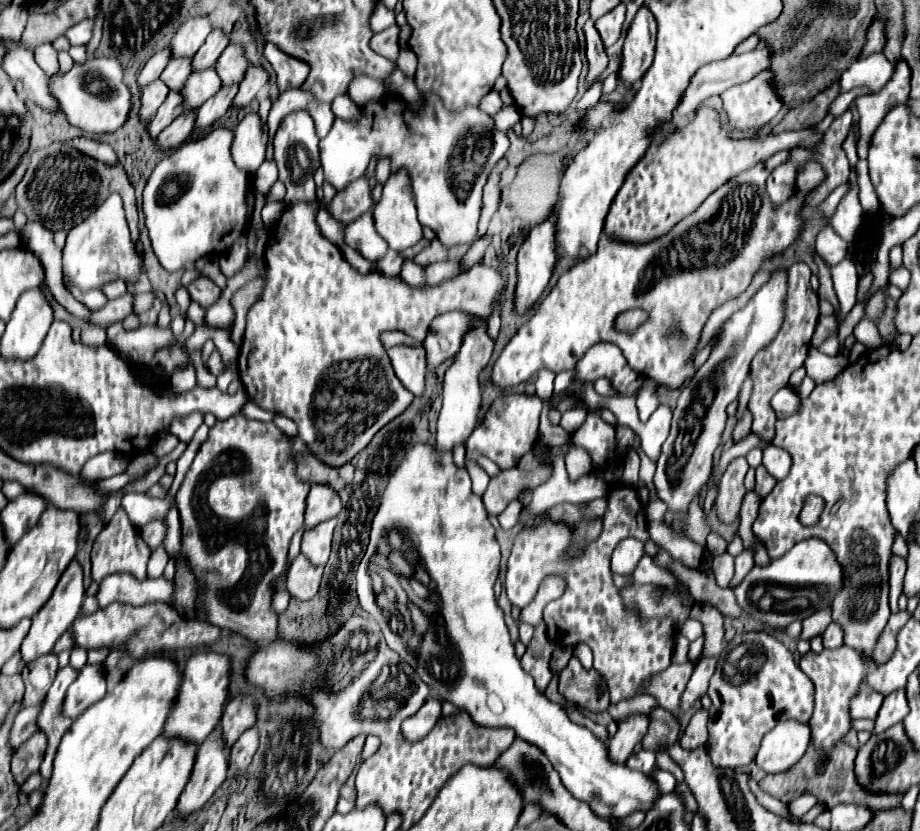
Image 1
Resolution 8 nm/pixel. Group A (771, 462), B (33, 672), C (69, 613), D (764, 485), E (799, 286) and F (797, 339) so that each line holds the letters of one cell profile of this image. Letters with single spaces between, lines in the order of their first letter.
A
B
C
D
E F

